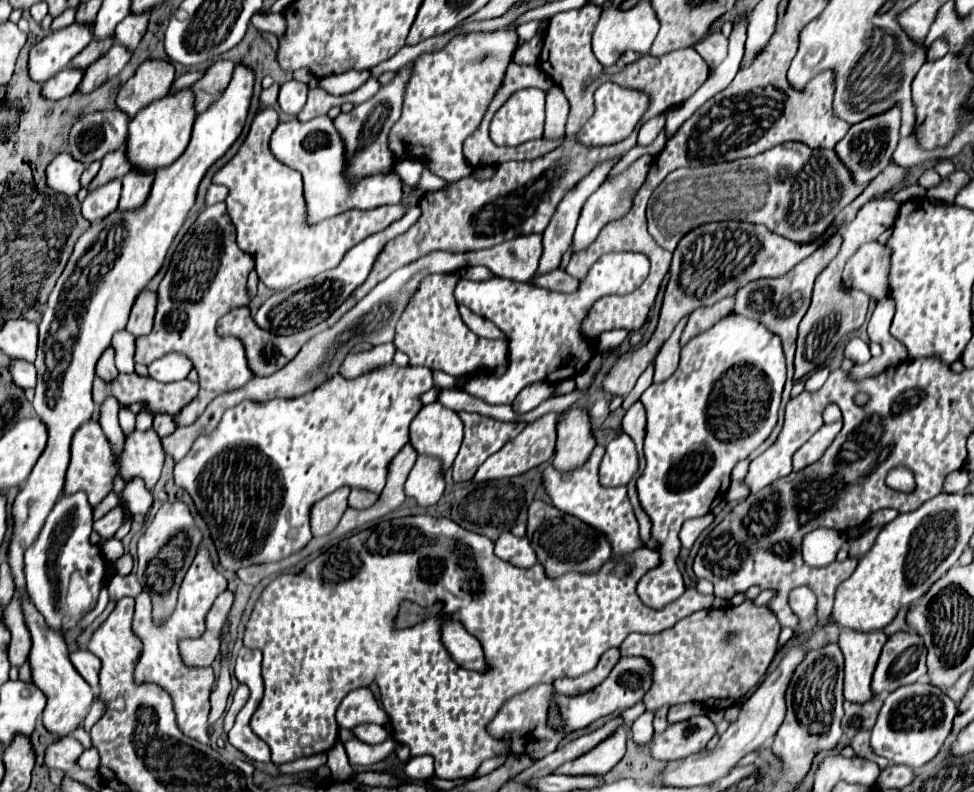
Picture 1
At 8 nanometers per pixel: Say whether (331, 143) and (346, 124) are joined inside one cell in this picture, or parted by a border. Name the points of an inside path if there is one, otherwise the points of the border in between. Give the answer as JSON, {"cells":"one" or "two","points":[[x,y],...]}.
{"cells":"two","points":[[334,120],[335,127],[345,142],[346,158],[348,161],[346,178],[350,182],[356,182],[376,172],[389,172],[393,168]]}

